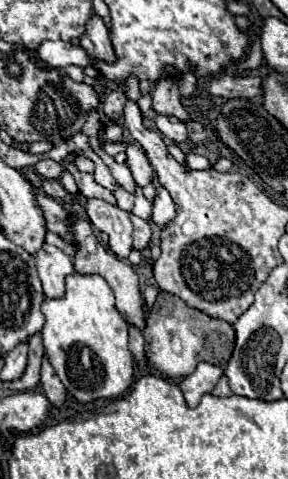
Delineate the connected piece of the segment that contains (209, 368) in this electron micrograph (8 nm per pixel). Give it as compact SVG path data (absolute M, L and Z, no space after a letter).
M206 362L198 364L196 370L180 382L180 390L184 394L186 404L190 408L196 408L198 402L200 402L200 398L204 394L212 392L212 388L216 386L216 382L218 382L220 376L222 376L222 368L206 364Z

